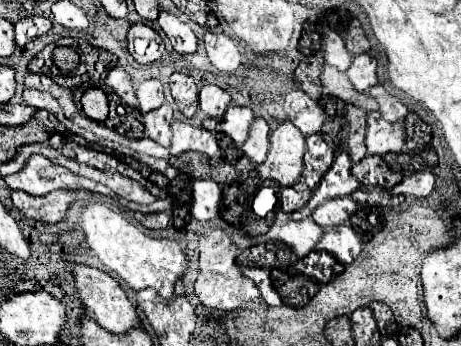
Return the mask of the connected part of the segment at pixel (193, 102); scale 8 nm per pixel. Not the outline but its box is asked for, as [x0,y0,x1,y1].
[170,72,198,118]

